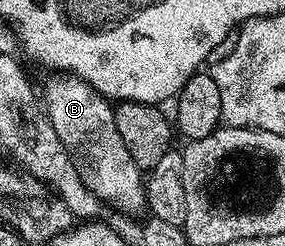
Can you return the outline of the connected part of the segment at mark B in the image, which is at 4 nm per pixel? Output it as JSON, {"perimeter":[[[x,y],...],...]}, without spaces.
{"perimeter":[[[57,76],[43,94],[43,106],[47,120],[62,136],[69,134],[68,141],[80,152],[88,152],[95,161],[94,175],[87,179],[89,189],[101,199],[102,203],[114,206],[125,214],[137,214],[146,209],[146,179],[142,167],[127,152],[119,128],[115,128],[114,103],[104,98],[95,88],[88,86],[81,78]]]}

